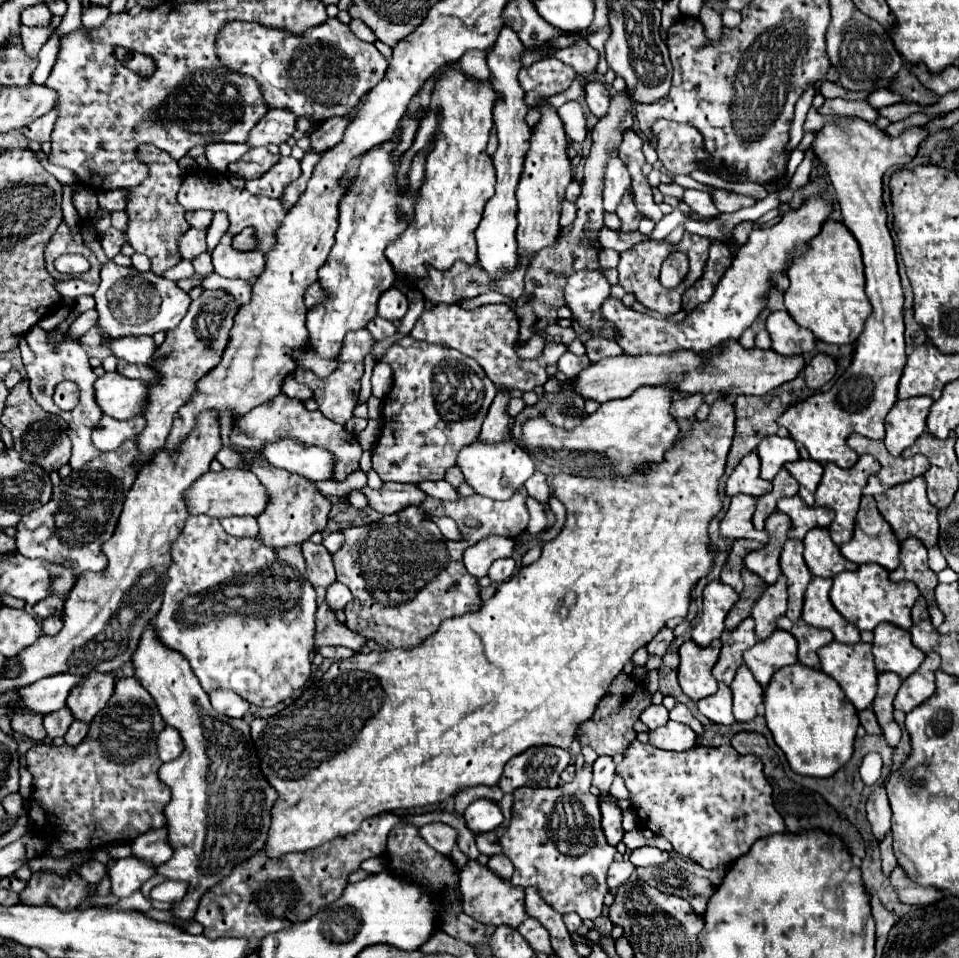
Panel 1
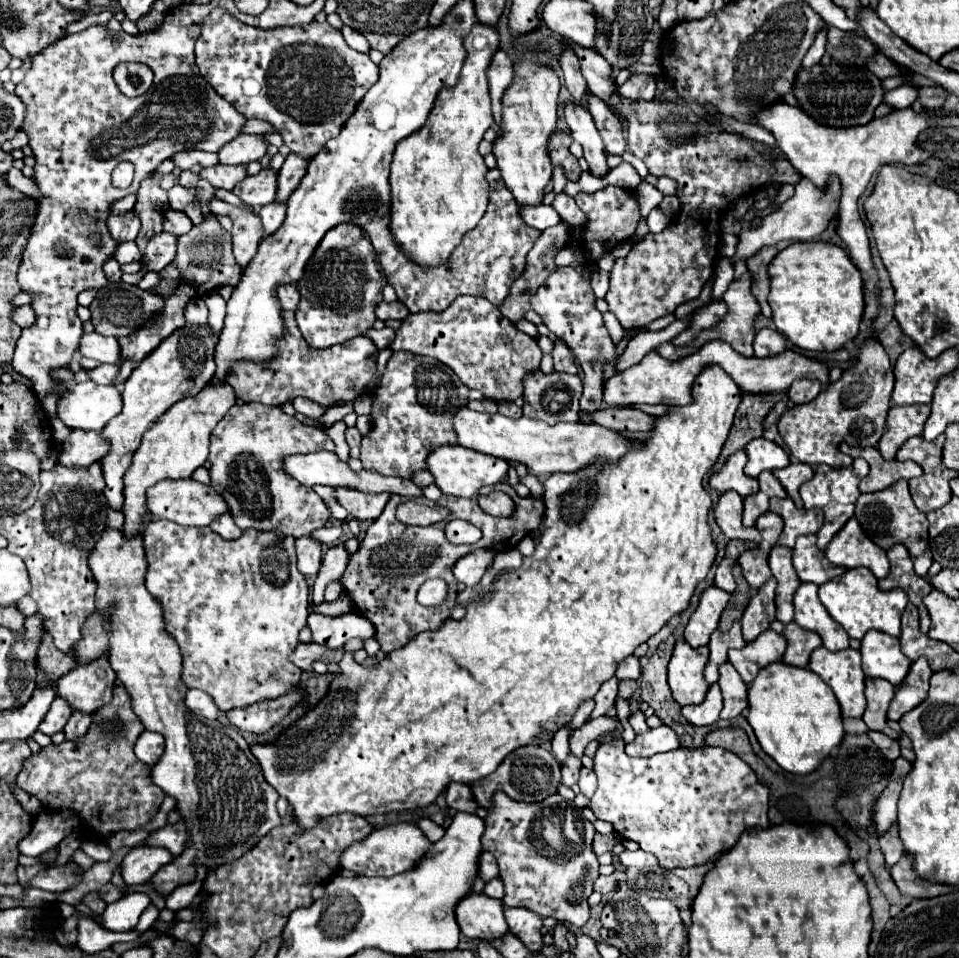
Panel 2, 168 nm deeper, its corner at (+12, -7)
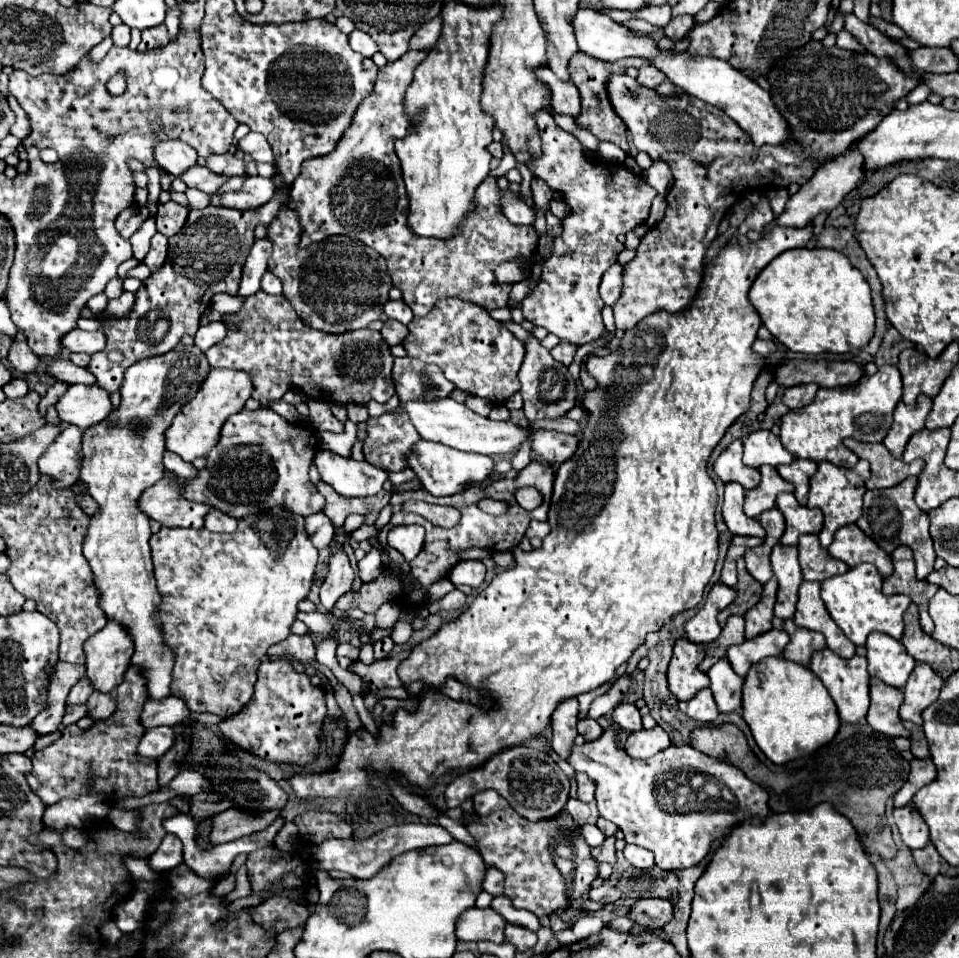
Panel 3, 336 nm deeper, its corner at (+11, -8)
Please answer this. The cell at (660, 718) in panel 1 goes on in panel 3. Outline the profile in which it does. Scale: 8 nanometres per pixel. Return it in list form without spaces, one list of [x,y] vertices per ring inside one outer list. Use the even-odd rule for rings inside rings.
[[[622,702],[612,712],[612,722],[618,724],[622,730],[628,730],[628,732],[638,732],[642,728],[642,716],[640,716],[638,708],[630,702]]]

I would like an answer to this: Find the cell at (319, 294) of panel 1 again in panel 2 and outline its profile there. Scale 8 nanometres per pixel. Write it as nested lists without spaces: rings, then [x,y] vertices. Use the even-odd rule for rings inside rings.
[[[287,283],[287,287],[279,287],[277,295],[279,295],[279,301],[281,301],[283,309],[289,309],[289,311],[295,311],[295,309],[297,309],[297,303],[299,303],[299,293],[297,293],[295,285]]]

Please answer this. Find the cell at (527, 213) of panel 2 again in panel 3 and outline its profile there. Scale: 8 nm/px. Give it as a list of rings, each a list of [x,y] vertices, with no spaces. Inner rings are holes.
[[[502,192],[502,212],[512,224],[520,226],[532,226],[538,218],[536,212],[524,200],[512,198],[508,192]]]

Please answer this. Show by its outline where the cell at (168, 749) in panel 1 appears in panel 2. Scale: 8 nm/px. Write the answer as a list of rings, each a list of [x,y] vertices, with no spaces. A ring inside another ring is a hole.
[[[143,731],[135,743],[135,755],[139,757],[139,761],[147,765],[155,765],[163,755],[163,749],[165,749],[163,735],[153,731]]]

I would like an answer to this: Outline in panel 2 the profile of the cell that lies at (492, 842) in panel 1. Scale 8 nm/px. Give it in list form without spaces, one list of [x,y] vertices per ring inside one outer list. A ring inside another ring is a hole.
[[[483,853],[481,855],[481,863],[479,863],[479,875],[481,879],[487,883],[491,879],[495,879],[499,875],[499,867],[495,863],[495,859],[489,855],[489,853]]]

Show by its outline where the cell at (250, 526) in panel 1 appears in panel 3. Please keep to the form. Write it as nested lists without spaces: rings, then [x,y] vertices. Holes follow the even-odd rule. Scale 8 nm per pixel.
[[[214,508],[204,520],[204,528],[208,528],[210,532],[220,532],[220,534],[222,532],[224,534],[232,534],[232,532],[236,532],[236,526],[238,526],[236,518],[228,516],[228,514],[220,512],[220,510],[214,510]]]

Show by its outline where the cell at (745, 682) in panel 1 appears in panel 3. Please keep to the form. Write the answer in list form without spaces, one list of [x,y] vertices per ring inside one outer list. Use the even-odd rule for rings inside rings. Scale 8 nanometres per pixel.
[[[726,658],[718,660],[710,670],[708,676],[712,680],[714,700],[718,704],[720,714],[736,712],[742,706],[742,678],[732,670]]]

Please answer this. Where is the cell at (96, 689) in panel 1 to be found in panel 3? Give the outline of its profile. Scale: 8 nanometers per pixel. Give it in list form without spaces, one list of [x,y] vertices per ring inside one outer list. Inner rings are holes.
[[[110,620],[96,636],[84,642],[84,656],[92,688],[102,694],[112,694],[128,670],[132,640],[128,640],[120,624],[112,624]]]

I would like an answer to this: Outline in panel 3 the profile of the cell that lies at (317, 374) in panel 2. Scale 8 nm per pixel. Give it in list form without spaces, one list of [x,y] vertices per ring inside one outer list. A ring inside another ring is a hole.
[[[256,292],[254,296],[248,296],[242,310],[236,314],[224,314],[222,322],[226,324],[226,338],[218,344],[214,344],[206,356],[212,368],[232,368],[242,370],[252,380],[252,398],[258,400],[262,406],[270,406],[276,400],[282,400],[282,396],[288,390],[300,390],[306,398],[328,402],[328,404],[368,404],[370,400],[376,400],[380,404],[388,402],[396,392],[392,384],[392,354],[390,346],[384,344],[380,332],[374,332],[370,328],[364,330],[352,330],[340,336],[328,336],[324,332],[316,332],[314,328],[308,328],[300,316],[294,312],[292,304],[284,296],[270,296],[266,292]]]

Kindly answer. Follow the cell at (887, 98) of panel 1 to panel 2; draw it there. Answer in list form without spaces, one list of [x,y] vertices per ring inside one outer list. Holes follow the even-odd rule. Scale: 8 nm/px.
[[[901,83],[897,89],[885,93],[885,103],[891,103],[897,109],[911,107],[915,103],[915,99],[917,99],[917,89],[913,85],[905,85],[905,83]]]

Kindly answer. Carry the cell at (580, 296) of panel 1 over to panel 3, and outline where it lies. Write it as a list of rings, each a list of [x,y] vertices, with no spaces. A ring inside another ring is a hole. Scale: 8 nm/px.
[[[540,112],[536,122],[542,138],[542,158],[532,174],[542,178],[552,190],[562,192],[570,206],[570,216],[562,220],[564,234],[554,240],[554,252],[544,264],[540,284],[522,300],[522,312],[534,326],[542,326],[560,340],[582,346],[606,332],[600,316],[604,306],[598,294],[600,278],[624,250],[618,236],[646,222],[656,190],[622,164],[586,160],[578,138],[562,130],[550,112]]]

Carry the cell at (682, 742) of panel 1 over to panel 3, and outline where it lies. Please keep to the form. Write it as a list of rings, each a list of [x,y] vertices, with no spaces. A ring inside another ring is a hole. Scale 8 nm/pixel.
[[[656,726],[652,730],[642,728],[638,732],[632,732],[632,734],[628,734],[628,738],[624,742],[624,750],[632,758],[648,758],[648,756],[662,752],[668,746],[672,746],[670,736],[660,726]]]

